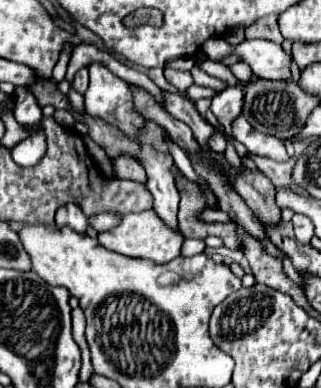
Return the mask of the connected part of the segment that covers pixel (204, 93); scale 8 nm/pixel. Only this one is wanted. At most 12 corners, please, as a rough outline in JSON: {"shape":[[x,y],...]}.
{"shape":[[192,85],[186,89],[192,101],[200,97],[214,97],[216,91]]}

